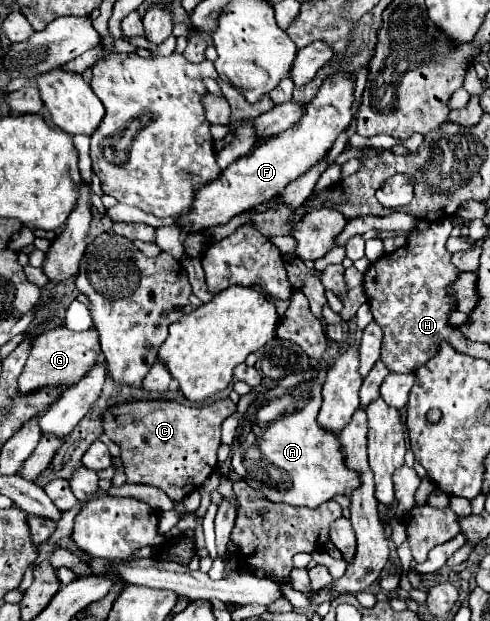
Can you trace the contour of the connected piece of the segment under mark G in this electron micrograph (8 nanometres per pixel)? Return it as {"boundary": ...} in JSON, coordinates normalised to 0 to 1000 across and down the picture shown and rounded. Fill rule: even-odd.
{"boundary":[[[114,527],[78,536],[61,546],[61,575],[49,588],[45,604],[37,607],[37,630],[45,636],[73,633],[90,623],[122,623],[122,620],[147,620],[184,597],[184,588],[200,581],[204,556],[200,556],[200,536],[196,530],[180,530],[167,536],[143,533],[135,527]]]}

